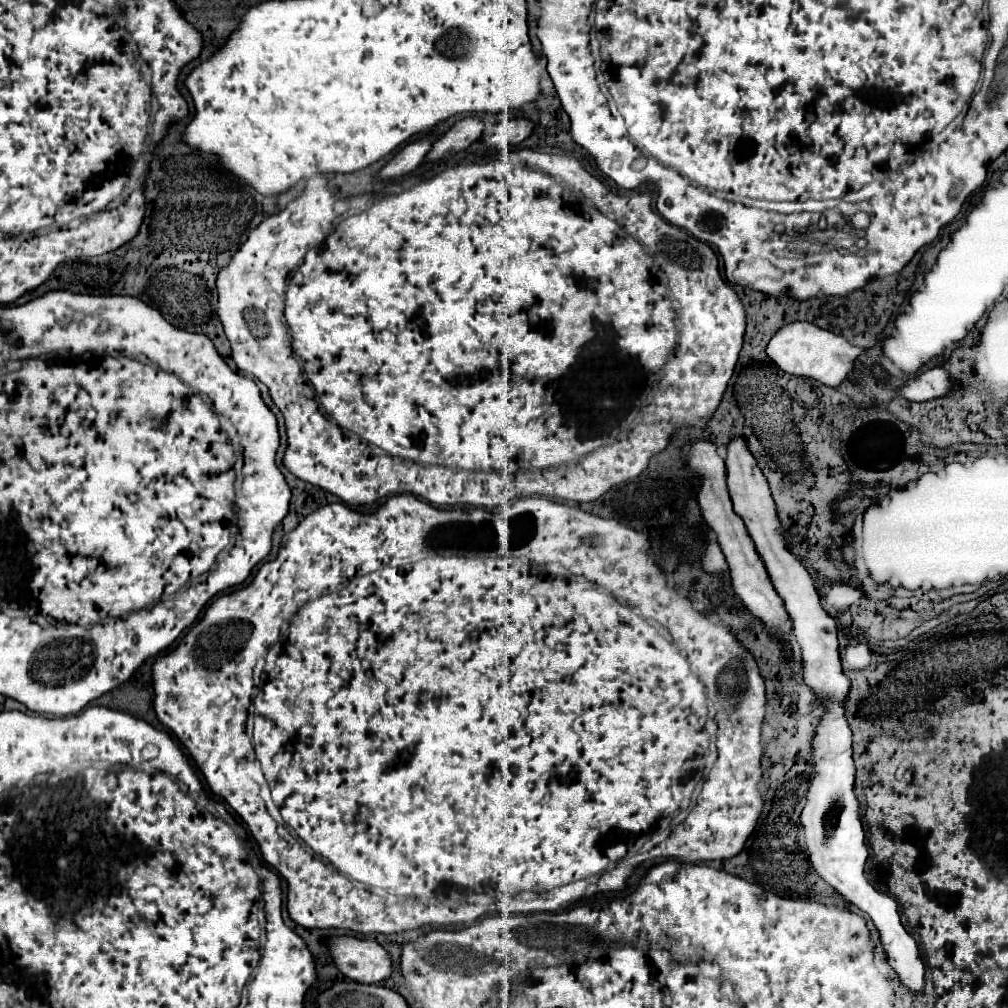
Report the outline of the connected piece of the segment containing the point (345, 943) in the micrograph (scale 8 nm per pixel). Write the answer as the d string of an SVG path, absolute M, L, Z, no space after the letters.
M333 936L325 940L339 972L355 982L377 984L391 976L391 958L375 942L355 936Z

